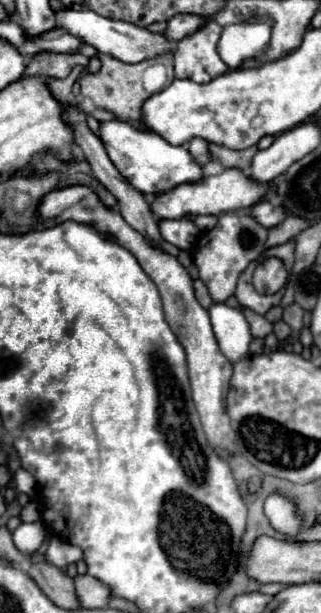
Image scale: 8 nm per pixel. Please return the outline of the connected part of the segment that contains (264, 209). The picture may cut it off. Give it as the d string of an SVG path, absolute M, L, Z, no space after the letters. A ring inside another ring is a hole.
M257 202L257 204L249 210L249 214L251 214L261 226L265 226L265 228L273 228L273 226L277 226L279 222L283 222L283 218L285 218L283 208L281 208L281 206L273 206L271 202Z

